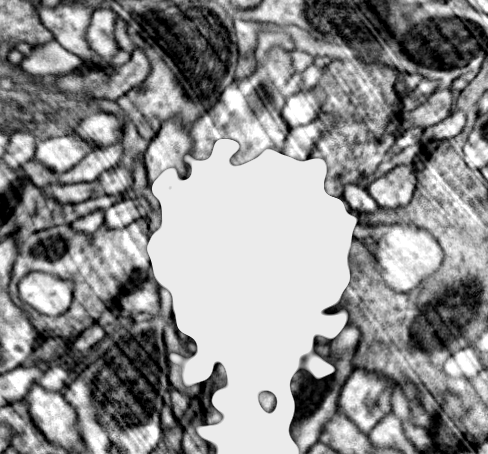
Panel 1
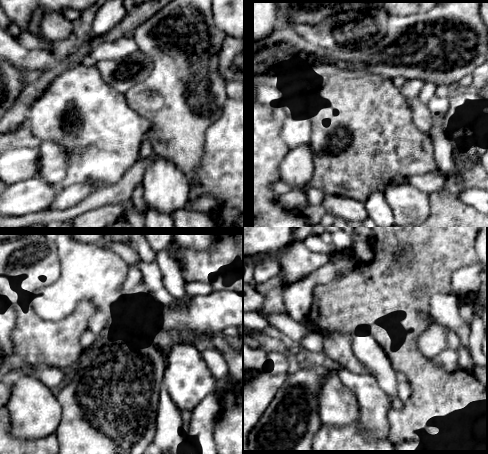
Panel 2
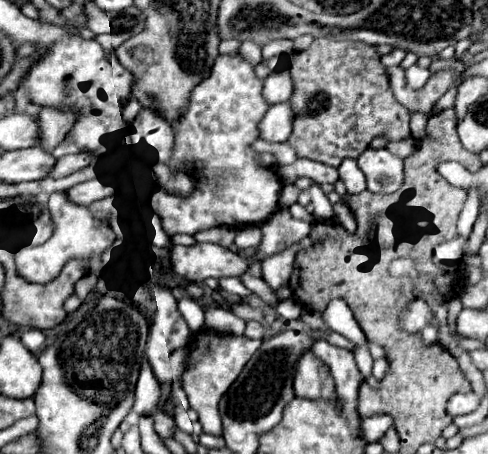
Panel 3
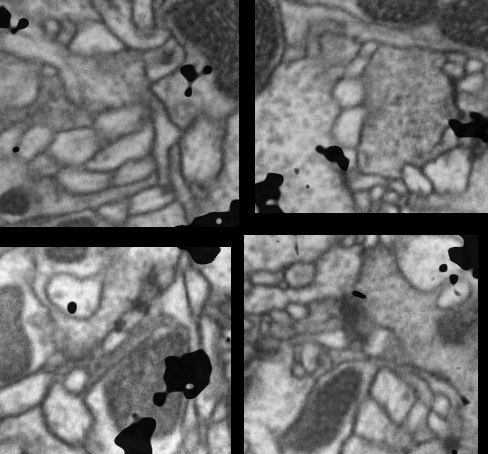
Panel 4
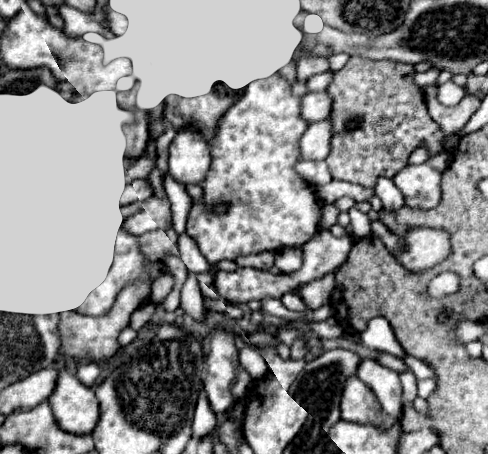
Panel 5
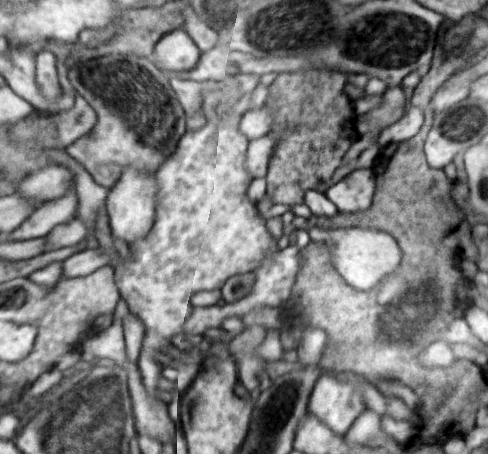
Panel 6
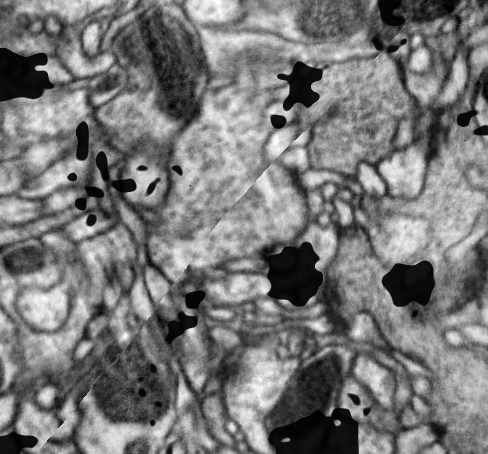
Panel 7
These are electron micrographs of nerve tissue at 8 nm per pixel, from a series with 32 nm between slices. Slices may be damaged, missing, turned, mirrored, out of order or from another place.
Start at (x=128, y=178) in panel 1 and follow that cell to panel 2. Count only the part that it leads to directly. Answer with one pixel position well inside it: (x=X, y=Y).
(x=74, y=195)

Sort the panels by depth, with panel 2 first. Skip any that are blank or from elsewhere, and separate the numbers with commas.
2, 3, 5, 7, 4, 6, 1

